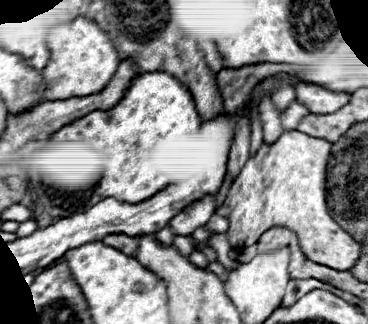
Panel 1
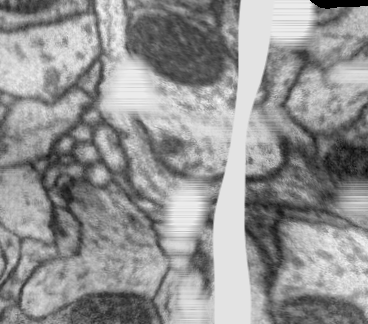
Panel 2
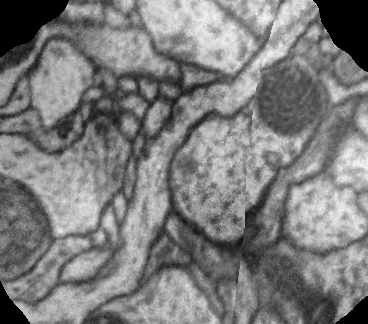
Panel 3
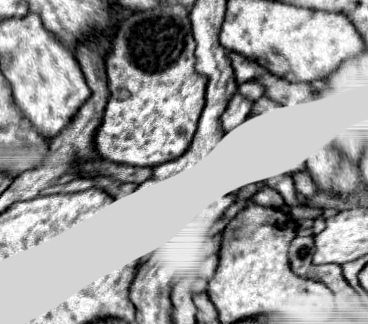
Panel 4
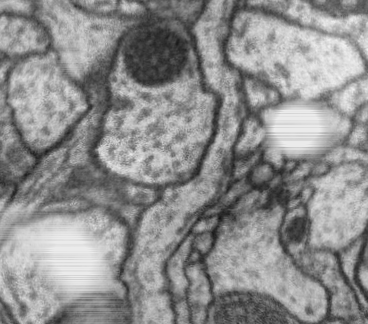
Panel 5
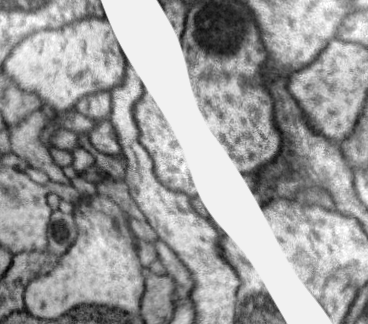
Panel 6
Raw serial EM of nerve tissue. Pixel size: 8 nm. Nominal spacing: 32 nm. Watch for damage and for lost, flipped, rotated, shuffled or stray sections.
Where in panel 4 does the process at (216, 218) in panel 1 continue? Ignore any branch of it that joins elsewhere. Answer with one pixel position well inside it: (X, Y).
(268, 198)

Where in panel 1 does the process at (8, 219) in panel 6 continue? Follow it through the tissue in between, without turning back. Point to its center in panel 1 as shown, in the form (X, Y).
(255, 286)

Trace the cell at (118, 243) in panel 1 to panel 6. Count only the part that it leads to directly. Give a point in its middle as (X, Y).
(98, 108)

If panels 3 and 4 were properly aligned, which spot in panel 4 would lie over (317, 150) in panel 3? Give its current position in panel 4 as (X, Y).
(95, 40)

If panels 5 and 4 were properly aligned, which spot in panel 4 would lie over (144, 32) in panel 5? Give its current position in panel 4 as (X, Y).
(149, 20)

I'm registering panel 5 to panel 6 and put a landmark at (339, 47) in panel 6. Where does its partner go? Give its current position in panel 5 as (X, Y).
(49, 58)

